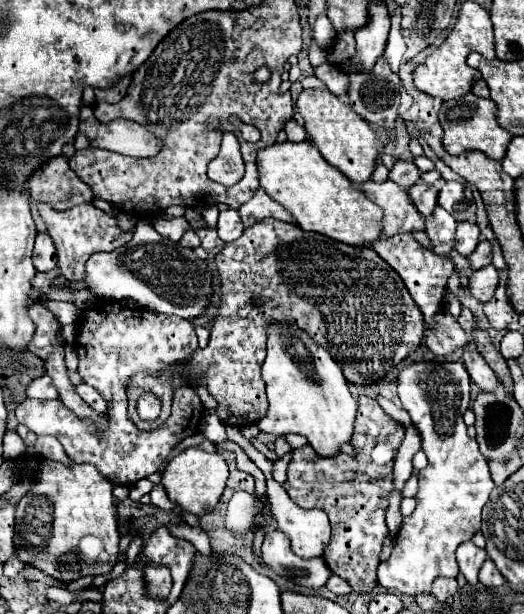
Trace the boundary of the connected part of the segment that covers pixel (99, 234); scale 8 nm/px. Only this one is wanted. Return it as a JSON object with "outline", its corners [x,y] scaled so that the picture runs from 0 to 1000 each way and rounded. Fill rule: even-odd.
{"outline":[[[90,331],[74,334],[74,347],[90,366],[90,379],[97,383],[105,402],[109,402],[109,419],[113,419],[113,438],[116,448],[132,458],[155,458],[158,454],[158,432],[170,422],[174,412],[181,409],[216,409],[231,399],[239,399],[250,389],[250,379],[235,379],[216,350],[197,347],[193,340],[177,334],[147,334],[128,344],[105,344]]]}

